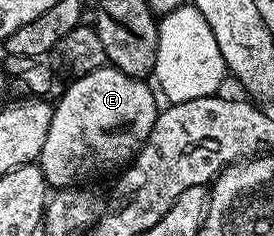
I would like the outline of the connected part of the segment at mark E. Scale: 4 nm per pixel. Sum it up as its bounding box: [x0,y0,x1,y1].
[37,65,159,189]

